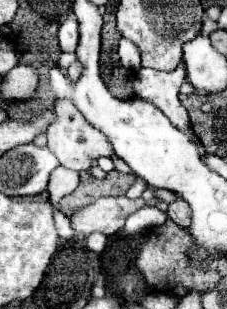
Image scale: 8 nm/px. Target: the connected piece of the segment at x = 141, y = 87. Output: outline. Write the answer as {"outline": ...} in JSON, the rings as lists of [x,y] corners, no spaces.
{"outline":[[[178,65],[178,69],[174,69],[172,73],[156,71],[156,69],[138,69],[136,81],[134,81],[134,93],[136,93],[140,99],[152,101],[170,121],[174,121],[174,125],[176,125],[178,129],[184,129],[184,131],[188,131],[190,135],[194,135],[192,129],[190,129],[188,111],[182,107],[182,103],[180,103],[180,99],[178,99],[178,89],[180,89],[180,85],[184,83],[184,79],[186,79],[184,65]]]}

